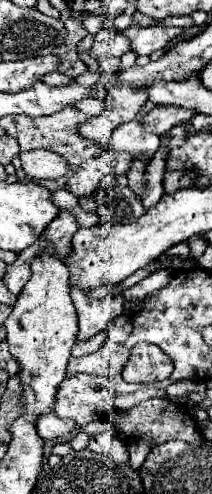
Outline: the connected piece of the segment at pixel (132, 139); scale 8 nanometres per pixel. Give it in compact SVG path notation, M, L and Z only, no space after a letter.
M138 120L120 124L120 128L116 128L116 132L112 134L112 140L110 140L112 150L124 150L132 158L136 158L138 154L152 156L158 146L160 146L160 138L156 134L148 132L148 128L144 128L144 124L140 124Z

